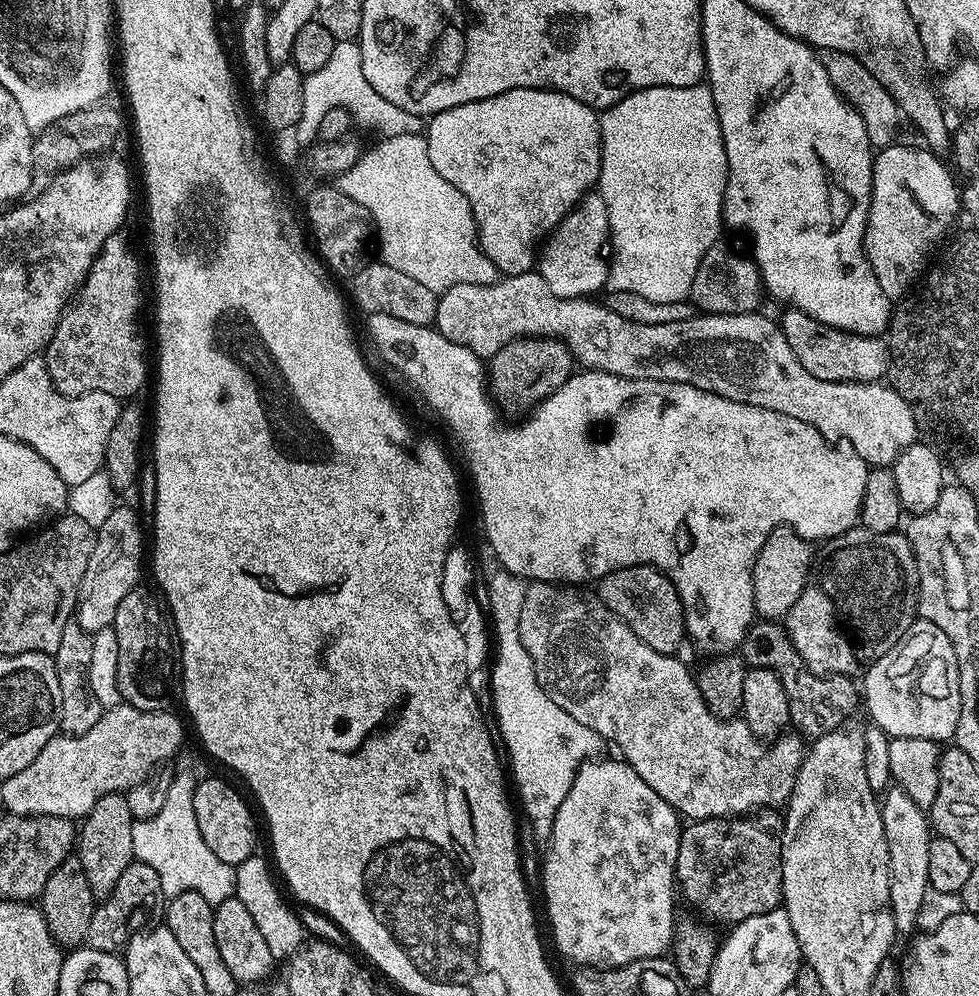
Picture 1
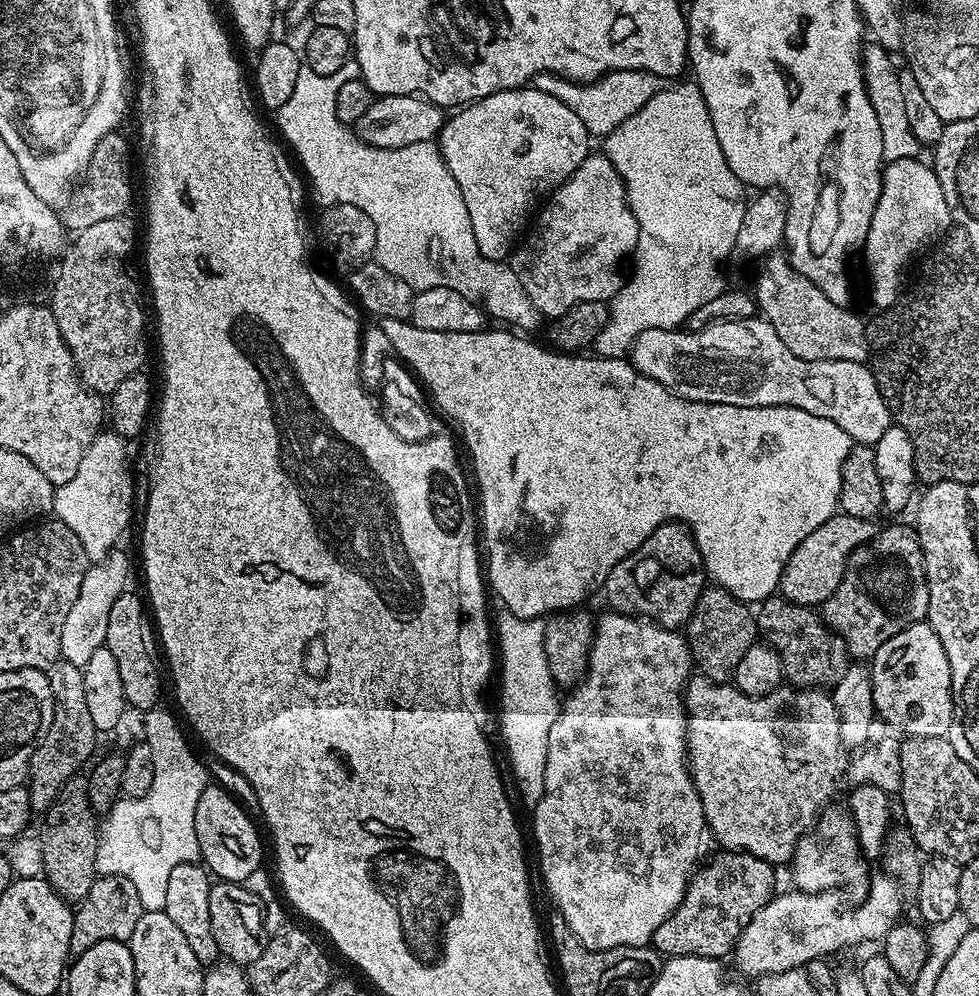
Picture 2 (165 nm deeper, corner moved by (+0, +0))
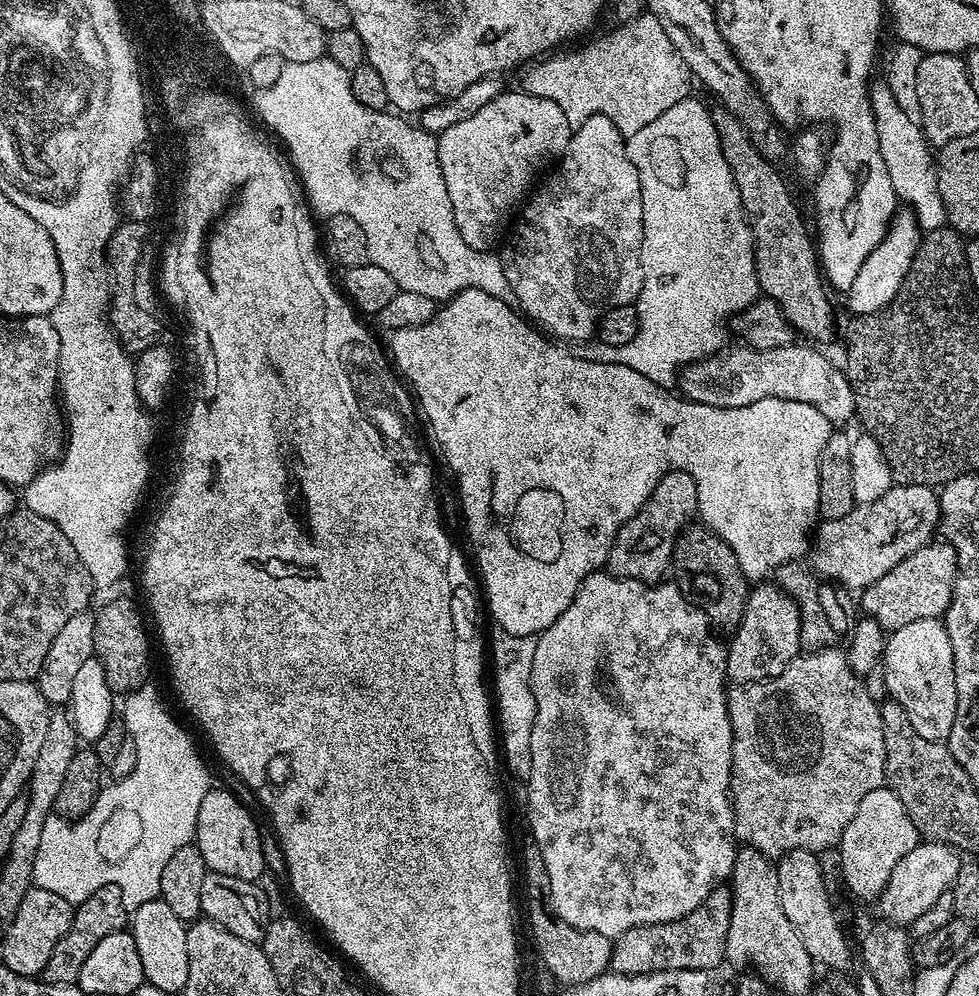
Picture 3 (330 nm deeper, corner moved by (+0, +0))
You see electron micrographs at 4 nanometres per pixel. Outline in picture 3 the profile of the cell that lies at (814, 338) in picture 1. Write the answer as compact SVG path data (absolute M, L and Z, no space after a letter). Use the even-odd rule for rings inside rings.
M723 106L713 107L711 113L714 126L720 135L722 158L726 158L726 162L732 168L738 194L744 203L748 224L752 227L752 244L756 247L754 258L761 293L778 304L782 314L788 319L789 326L799 335L801 332L802 335L809 336L812 340L826 339L836 324L836 316L832 313L832 300L828 297L827 290L824 289L826 280L822 275L821 261L818 259L818 248L814 243L813 233L804 225L804 216L800 213L799 206L792 201L792 196L788 193L779 170L776 169L777 165L756 149L754 142L748 136L748 129L742 126L739 118L730 114Z

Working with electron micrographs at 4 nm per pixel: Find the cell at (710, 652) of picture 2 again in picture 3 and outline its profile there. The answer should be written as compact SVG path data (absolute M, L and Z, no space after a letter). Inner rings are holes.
M700 522L685 528L676 539L672 551L671 571L674 576L676 572L674 583L681 594L704 611L713 629L734 630L740 625L748 601L750 582L742 574L742 566L734 550L730 550L730 546L726 546L726 542L722 542L718 534L714 534Z

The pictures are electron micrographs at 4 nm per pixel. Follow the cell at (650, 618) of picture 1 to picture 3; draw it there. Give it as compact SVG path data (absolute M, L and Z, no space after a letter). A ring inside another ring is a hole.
M667 472L638 514L618 530L610 546L607 571L643 584L655 586L661 583L667 577L664 575L669 575L676 539L693 523L699 506L695 478L685 472Z

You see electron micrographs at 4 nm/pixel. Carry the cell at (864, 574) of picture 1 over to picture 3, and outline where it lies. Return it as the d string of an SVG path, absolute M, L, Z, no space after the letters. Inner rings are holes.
M929 542L914 550L914 554L910 554L910 558L902 558L890 574L882 574L878 582L859 593L863 615L876 620L885 633L897 632L902 626L910 626L910 622L918 622L922 618L941 619L950 606L956 581L956 551L946 542L936 543Z

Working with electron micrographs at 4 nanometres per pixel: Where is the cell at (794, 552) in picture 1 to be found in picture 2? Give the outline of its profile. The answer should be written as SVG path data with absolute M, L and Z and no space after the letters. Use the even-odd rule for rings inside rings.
M843 514L834 515L826 522L822 522L822 526L806 534L806 538L798 542L794 554L790 554L790 562L786 562L782 570L779 595L807 608L824 605L830 598L830 594L838 590L838 582L842 582L844 572L848 568L848 559L863 544L872 543L877 531L877 525L873 521L850 518Z

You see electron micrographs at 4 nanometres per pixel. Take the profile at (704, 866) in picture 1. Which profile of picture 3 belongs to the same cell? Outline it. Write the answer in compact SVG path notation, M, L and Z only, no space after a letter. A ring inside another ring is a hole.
M717 886L690 914L661 924L626 930L612 945L611 971L618 975L648 975L656 971L692 970L711 973L725 963L726 934L730 934L732 890Z

